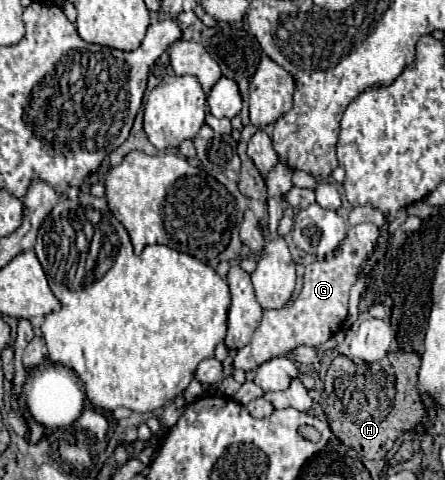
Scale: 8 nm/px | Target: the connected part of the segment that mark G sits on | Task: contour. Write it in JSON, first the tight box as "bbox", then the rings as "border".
{"bbox":[233,223,379,371],"border":[[[359,223],[349,229],[347,237],[343,239],[335,255],[331,255],[331,259],[317,259],[309,263],[303,275],[303,289],[299,291],[293,305],[263,313],[263,321],[257,327],[251,343],[237,351],[233,367],[243,371],[253,371],[261,363],[273,357],[289,357],[293,349],[299,345],[317,347],[325,343],[329,337],[333,337],[341,329],[347,317],[349,289],[357,281],[361,265],[367,261],[367,255],[373,251],[377,237],[379,229],[373,223]]]}

